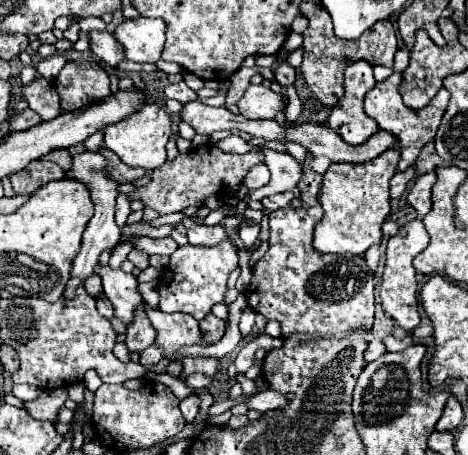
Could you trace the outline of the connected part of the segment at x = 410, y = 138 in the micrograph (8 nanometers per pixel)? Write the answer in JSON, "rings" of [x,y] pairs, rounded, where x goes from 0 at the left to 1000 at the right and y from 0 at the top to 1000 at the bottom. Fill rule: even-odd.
{"rings":[[[838,160],[821,182],[803,182],[803,191],[795,200],[786,200],[786,209],[778,218],[778,244],[782,244],[786,257],[795,257],[808,270],[812,284],[821,284],[821,288],[829,288],[829,292],[838,292],[838,297],[846,297],[855,305],[855,358],[850,358],[850,371],[863,376],[868,367],[885,363],[897,327],[923,301],[932,299],[964,209],[947,191],[906,240],[880,244],[859,222],[855,174],[859,174],[859,160]],[[902,248],[906,248],[906,257],[902,257]]]}

